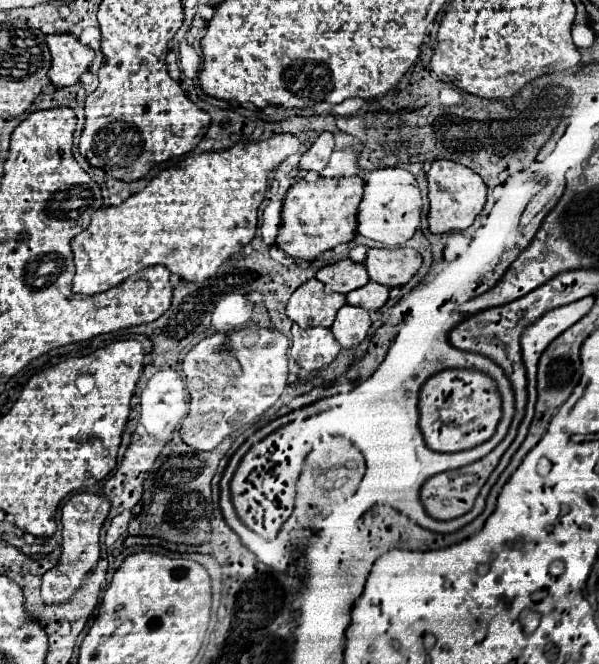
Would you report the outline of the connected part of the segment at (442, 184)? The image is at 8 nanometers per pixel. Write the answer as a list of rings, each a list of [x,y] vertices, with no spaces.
[[[449,159],[433,161],[433,165],[427,173],[427,181],[429,181],[427,223],[429,223],[431,233],[449,233],[449,231],[467,229],[485,205],[487,187],[485,187],[483,179],[477,173],[473,173],[471,169],[467,169],[455,161],[449,161]]]

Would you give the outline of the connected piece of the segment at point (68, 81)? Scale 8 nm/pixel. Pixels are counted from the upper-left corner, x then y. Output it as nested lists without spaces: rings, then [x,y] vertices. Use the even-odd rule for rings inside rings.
[[[69,33],[47,35],[47,45],[53,57],[49,79],[55,87],[75,85],[95,59],[95,51]]]

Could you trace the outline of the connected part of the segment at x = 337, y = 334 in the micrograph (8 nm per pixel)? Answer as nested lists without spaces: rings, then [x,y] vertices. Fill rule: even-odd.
[[[343,305],[337,311],[331,333],[341,347],[353,349],[365,339],[369,327],[371,327],[371,317],[365,309],[353,307],[353,305]]]

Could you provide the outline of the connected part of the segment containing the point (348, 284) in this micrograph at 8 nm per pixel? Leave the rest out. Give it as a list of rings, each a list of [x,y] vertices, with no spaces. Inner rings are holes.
[[[343,259],[331,265],[325,265],[315,275],[321,283],[325,283],[325,291],[337,291],[337,293],[349,293],[353,289],[359,289],[369,281],[369,275],[365,271],[363,263],[355,263],[351,259]]]

